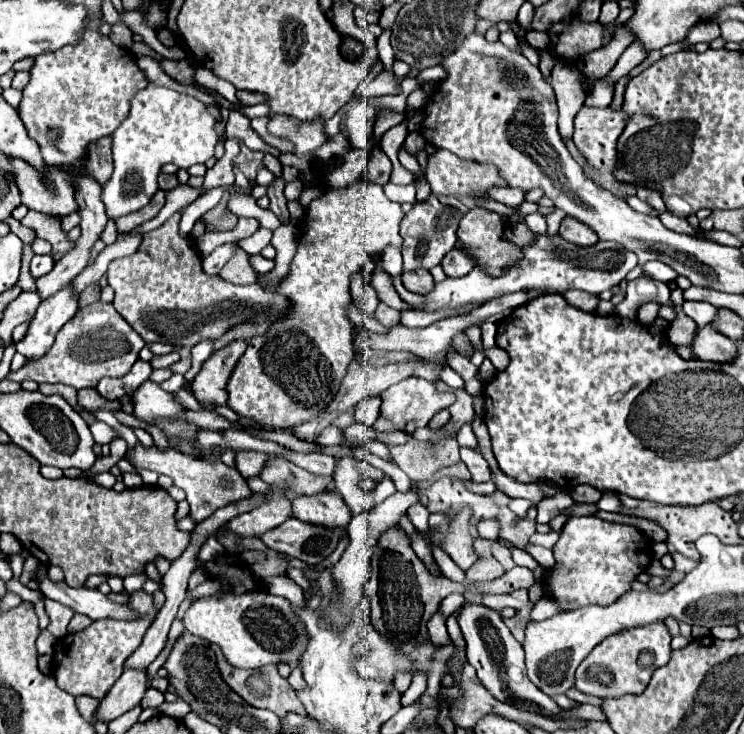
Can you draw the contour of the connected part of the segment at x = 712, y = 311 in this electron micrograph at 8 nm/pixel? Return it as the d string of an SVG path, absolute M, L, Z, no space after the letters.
M684 301L683 309L698 326L706 326L712 324L714 316L716 316L716 308L708 302Z

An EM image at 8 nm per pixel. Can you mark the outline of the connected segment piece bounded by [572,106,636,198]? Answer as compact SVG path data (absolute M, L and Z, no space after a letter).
M582 108L578 114L576 114L576 120L574 120L574 144L576 148L584 154L584 158L588 160L590 164L590 170L584 170L588 178L592 178L594 182L598 182L600 186L604 186L606 190L610 190L612 194L616 196L624 196L624 194L634 194L634 186L628 186L628 184L620 184L614 176L612 176L612 170L614 170L614 160L616 160L616 140L620 136L620 132L624 130L624 120L626 120L626 114L622 110L614 112L610 108Z

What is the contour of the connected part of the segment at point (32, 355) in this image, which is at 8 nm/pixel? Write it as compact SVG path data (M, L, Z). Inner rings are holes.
M68 286L38 306L26 336L16 344L16 350L24 354L26 360L38 360L38 356L44 356L50 350L58 328L62 328L74 312L78 312L76 296L72 296L72 288Z

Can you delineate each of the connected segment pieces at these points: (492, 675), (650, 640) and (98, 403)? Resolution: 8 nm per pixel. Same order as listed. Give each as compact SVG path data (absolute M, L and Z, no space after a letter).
M464 602L464 606L458 612L458 626L466 638L468 646L468 662L476 668L476 676L482 680L486 690L500 702L506 702L510 706L516 706L520 710L536 712L536 714L556 714L560 706L540 692L528 678L526 678L526 668L524 668L524 650L522 644L512 636L508 626L502 622L500 612L474 604L474 602Z
M652 622L642 628L632 628L608 636L602 640L578 666L576 670L576 688L584 694L592 694L598 698L604 696L622 696L622 694L640 694L656 668L664 666L670 660L670 634L664 622Z
M82 388L78 392L78 402L90 410L90 412L96 412L96 410L118 410L120 408L120 402L112 402L112 400L106 400L98 394L96 388Z

